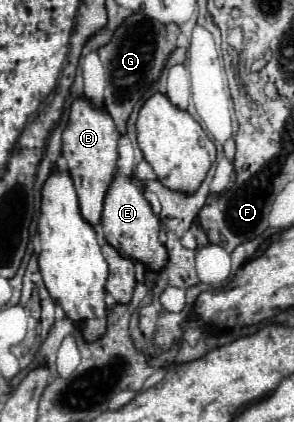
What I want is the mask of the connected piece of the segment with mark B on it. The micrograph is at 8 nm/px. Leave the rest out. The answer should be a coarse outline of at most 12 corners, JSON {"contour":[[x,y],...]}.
{"contour":[[72,103],[62,155],[82,217],[100,221],[118,129],[104,107]]}

